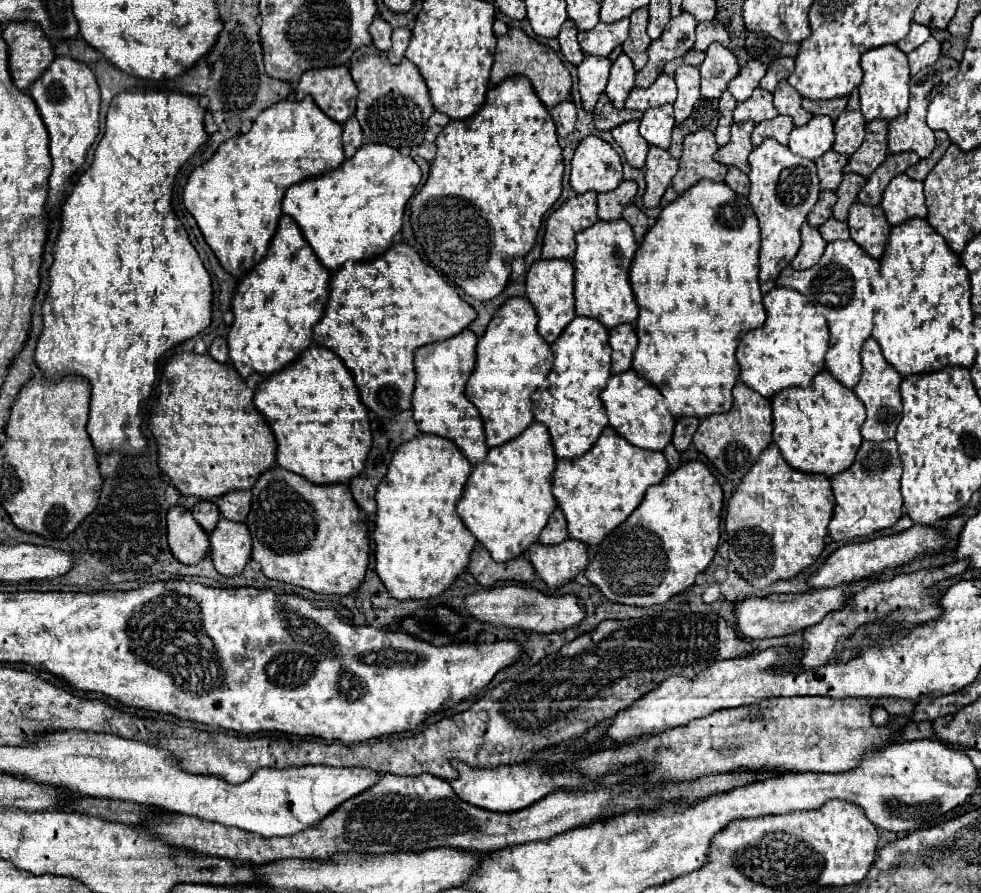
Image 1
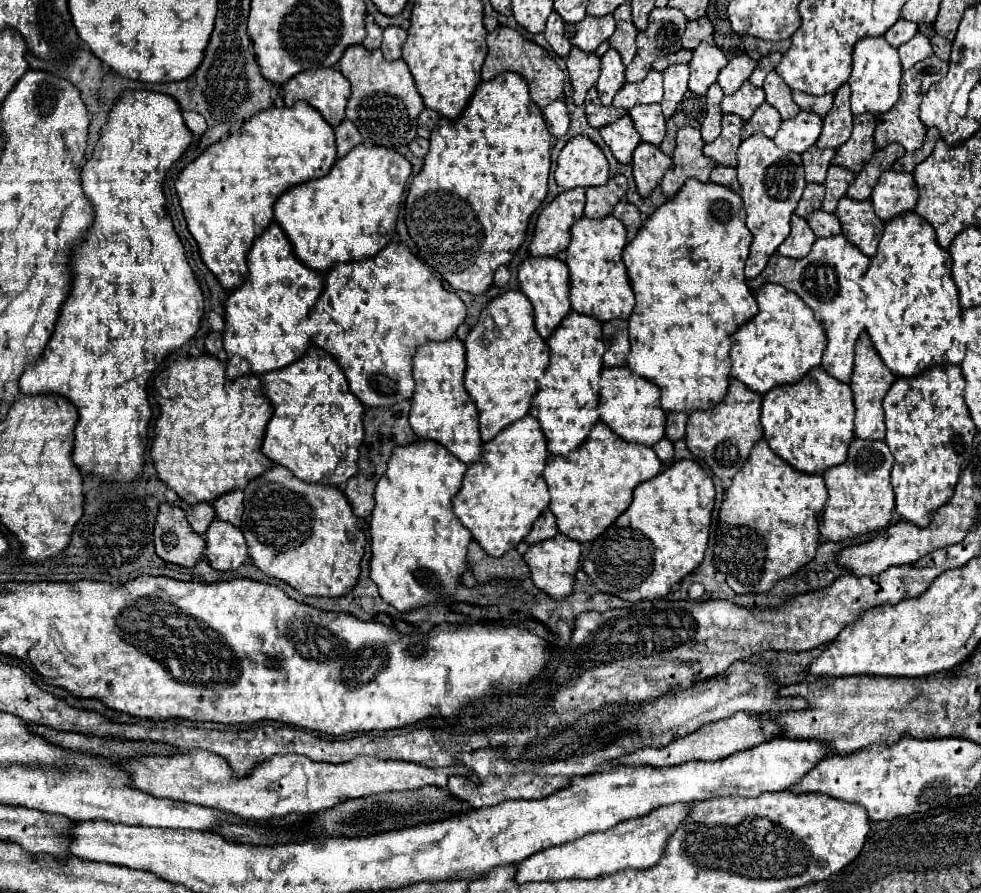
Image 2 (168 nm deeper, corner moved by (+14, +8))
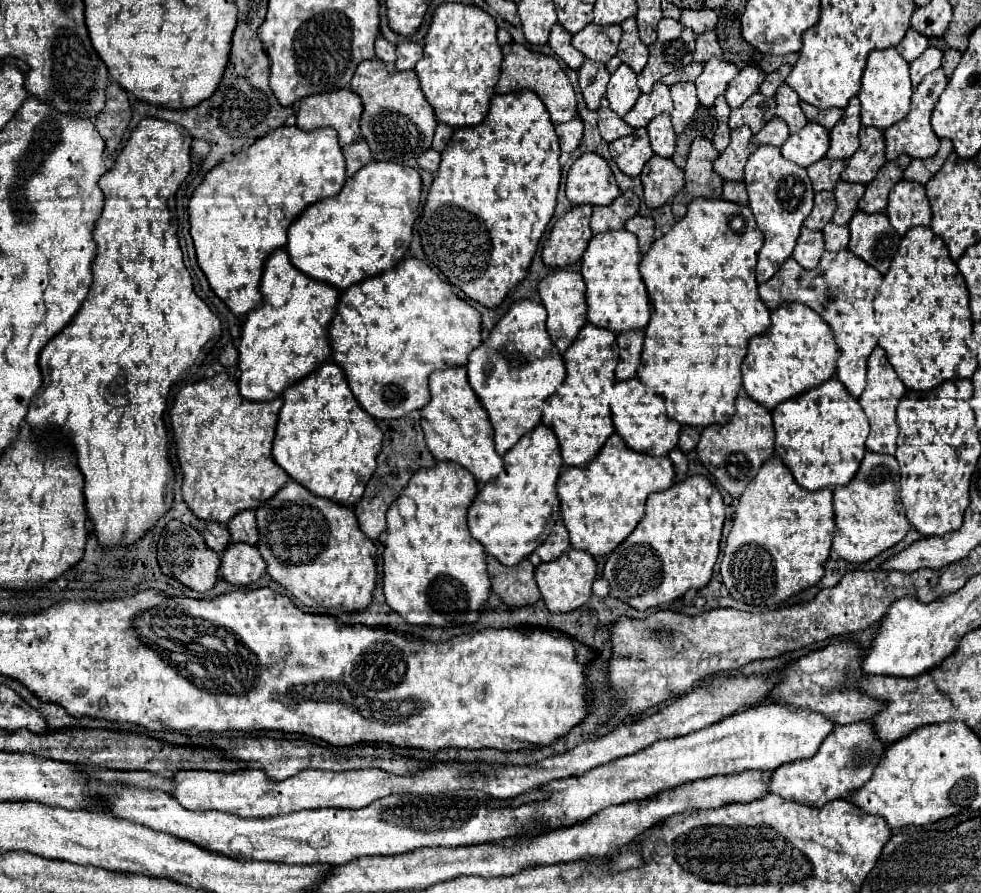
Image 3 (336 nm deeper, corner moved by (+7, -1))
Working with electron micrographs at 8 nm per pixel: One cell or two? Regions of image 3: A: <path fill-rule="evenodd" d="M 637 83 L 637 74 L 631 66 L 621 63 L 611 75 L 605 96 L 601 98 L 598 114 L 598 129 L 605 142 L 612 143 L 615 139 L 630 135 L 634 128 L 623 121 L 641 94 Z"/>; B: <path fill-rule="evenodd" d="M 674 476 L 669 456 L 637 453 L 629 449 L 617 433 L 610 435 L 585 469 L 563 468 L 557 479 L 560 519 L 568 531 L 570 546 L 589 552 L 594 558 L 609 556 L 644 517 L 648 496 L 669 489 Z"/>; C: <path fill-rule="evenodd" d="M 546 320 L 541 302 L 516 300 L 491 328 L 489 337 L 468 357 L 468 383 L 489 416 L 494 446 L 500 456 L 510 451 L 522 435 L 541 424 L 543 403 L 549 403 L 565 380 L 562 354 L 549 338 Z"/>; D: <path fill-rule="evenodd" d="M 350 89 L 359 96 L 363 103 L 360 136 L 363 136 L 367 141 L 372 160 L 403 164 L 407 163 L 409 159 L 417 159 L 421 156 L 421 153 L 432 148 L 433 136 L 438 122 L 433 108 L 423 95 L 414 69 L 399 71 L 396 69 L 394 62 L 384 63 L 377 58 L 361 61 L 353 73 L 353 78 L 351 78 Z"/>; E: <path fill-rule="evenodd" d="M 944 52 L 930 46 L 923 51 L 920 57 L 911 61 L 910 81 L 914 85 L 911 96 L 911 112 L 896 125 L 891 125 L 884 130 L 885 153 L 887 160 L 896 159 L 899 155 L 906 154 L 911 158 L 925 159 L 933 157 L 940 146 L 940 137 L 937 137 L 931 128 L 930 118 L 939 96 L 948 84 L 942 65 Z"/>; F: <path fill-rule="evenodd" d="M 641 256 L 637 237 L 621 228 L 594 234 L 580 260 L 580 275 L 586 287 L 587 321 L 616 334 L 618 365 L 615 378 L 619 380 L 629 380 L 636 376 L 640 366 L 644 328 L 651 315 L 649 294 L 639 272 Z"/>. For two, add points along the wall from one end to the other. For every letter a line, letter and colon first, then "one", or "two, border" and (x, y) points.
A: two, border (604, 97), (609, 107), (622, 118)
B: one
C: one
D: one
E: two, border (939, 69), (937, 68), (929, 72), (914, 86)
F: two, border (643, 330), (636, 328), (616, 334)

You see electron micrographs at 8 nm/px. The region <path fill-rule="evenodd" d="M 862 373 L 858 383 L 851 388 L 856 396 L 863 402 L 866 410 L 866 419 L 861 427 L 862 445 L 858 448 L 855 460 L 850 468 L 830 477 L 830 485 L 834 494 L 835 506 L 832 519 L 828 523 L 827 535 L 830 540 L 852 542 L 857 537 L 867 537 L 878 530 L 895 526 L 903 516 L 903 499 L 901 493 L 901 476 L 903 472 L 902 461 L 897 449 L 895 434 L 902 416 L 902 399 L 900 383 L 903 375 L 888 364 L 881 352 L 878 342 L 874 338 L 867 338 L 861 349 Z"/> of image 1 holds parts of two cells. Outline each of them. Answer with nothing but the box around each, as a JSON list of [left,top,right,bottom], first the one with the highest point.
[[851,338,903,442],[828,439,904,542]]

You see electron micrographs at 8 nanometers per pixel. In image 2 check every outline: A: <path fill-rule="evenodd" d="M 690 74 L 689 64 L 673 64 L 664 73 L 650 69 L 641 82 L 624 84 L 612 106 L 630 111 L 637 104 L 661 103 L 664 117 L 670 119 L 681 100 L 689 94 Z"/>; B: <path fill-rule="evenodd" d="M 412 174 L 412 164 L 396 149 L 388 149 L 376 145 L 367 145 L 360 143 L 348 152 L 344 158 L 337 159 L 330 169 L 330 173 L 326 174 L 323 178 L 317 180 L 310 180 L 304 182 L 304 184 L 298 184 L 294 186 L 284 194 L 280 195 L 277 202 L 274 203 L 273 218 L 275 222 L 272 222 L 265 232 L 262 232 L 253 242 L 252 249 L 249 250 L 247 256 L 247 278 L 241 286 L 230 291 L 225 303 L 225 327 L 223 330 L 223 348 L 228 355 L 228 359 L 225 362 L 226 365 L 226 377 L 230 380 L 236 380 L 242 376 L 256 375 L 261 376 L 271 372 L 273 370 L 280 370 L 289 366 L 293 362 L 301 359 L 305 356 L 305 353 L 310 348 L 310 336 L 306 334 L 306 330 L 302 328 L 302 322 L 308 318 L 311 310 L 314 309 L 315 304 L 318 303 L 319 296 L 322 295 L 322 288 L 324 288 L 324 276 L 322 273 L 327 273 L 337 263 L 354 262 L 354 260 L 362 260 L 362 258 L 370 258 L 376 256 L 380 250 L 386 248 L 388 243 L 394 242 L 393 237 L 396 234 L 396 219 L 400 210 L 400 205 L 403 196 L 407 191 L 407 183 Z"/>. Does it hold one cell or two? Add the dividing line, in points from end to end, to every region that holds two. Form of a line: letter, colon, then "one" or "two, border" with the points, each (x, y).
A: two, border (663, 73), (662, 88), (661, 102)
B: two, border (275, 220), (289, 242), (293, 253), (304, 264), (320, 272)

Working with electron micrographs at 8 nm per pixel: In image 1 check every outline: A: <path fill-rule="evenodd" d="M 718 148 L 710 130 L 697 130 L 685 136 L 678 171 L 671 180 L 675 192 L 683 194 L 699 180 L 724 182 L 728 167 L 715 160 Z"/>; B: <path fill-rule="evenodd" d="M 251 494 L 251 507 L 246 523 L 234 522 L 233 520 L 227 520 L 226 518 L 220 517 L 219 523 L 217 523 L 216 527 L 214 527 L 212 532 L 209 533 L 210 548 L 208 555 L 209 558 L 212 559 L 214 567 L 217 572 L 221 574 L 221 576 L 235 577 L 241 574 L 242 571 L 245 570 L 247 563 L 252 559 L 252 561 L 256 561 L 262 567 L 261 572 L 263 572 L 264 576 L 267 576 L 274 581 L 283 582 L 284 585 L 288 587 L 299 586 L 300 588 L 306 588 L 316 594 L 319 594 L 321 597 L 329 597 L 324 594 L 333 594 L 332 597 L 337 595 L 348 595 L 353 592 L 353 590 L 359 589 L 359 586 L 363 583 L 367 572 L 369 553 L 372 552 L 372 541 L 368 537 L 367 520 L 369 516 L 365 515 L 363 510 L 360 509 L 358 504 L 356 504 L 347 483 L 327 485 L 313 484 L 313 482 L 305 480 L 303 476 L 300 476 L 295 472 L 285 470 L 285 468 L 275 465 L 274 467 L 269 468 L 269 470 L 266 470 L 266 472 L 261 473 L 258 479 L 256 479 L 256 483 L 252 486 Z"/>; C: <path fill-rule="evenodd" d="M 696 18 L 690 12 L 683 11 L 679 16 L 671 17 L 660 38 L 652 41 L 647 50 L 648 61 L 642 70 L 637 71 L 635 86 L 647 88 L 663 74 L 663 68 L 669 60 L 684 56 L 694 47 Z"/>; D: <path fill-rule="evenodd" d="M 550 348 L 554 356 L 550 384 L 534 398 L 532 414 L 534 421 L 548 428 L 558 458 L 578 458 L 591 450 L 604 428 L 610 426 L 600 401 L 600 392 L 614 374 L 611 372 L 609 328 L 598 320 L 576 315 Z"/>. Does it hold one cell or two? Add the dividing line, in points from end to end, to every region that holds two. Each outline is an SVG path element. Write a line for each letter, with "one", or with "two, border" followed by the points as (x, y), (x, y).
A: one
B: two, border (246, 523), (251, 540), (251, 558)
C: one
D: one

